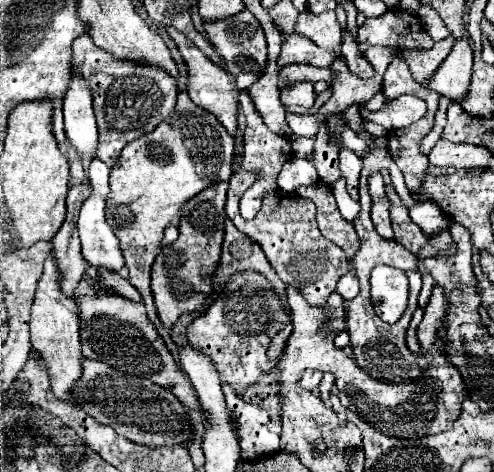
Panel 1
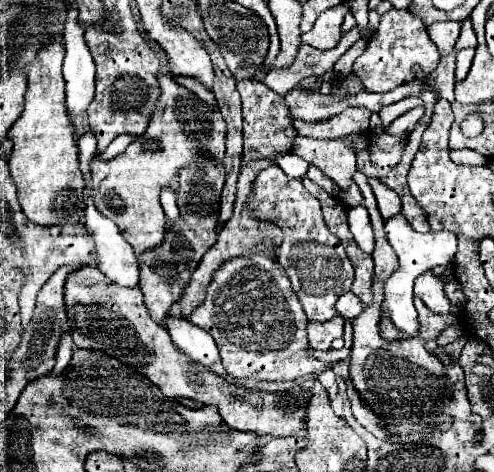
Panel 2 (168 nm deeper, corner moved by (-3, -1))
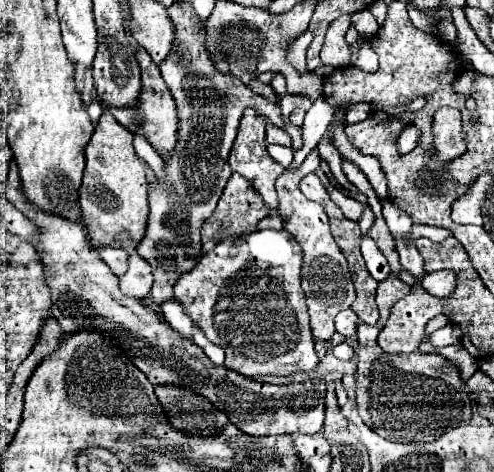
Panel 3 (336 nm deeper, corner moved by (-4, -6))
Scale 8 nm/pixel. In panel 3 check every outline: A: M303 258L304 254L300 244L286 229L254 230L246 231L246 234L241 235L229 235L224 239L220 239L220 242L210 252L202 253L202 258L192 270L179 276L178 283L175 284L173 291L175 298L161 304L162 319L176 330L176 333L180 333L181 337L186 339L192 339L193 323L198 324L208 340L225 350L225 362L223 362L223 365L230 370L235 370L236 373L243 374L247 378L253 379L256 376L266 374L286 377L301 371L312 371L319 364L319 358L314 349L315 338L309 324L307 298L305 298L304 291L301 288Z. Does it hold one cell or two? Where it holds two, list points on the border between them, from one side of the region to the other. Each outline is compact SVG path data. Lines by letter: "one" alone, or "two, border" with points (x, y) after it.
A: two, border (174, 298), (180, 303), (184, 312), (193, 322)

